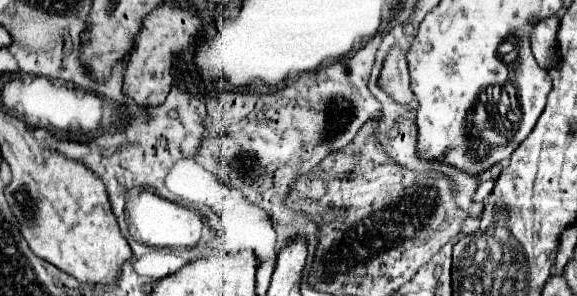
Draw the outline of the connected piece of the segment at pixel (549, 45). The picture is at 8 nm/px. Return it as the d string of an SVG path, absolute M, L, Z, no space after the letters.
M548 16L536 22L536 26L530 32L530 46L536 62L546 68L550 64L556 64L556 32L560 26L558 16Z

